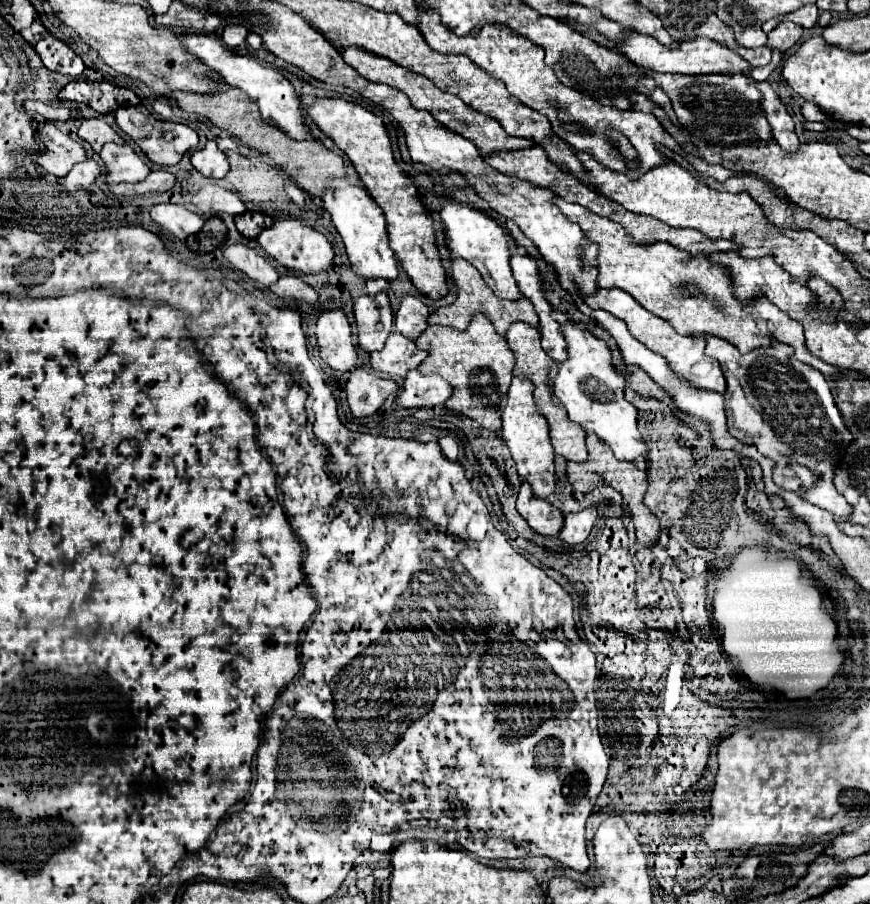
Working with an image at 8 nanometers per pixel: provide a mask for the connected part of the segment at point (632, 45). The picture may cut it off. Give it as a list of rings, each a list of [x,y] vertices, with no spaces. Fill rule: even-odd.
[[[631,31],[631,37],[627,37],[627,45],[615,45],[617,51],[625,53],[635,65],[647,65],[647,69],[655,69],[657,73],[683,73],[683,75],[705,75],[705,73],[743,73],[749,69],[749,63],[743,61],[735,51],[727,49],[725,45],[719,45],[717,41],[695,37],[691,41],[681,41],[677,49],[671,49],[667,45],[661,45],[651,35],[639,35]]]

